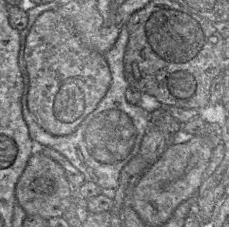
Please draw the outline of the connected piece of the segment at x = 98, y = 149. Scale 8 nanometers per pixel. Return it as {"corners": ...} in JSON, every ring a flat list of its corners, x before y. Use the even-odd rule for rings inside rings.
{"corners":[[124,25,113,47,103,54,111,73,110,86,94,111,71,134,55,136,46,132,29,111,24,86,21,97,23,118,34,144,37,147,51,147,61,153,84,175,86,181,96,183,104,191,117,189,122,168,139,153,143,136,151,127,150,113,139,105,129,103,125,98,125,91,130,86,124,75,123,64,127,43,128,31]]}

